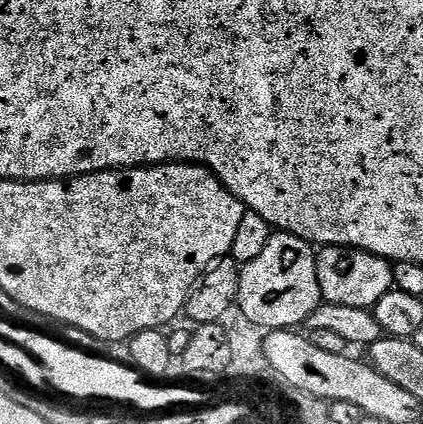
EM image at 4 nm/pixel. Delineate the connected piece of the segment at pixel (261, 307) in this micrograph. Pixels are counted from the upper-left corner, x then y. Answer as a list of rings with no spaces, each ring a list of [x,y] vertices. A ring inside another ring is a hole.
[[[286,232],[272,233],[265,252],[261,252],[261,256],[257,256],[257,260],[246,263],[242,267],[239,276],[238,313],[252,327],[254,325],[264,326],[264,331],[267,332],[291,330],[292,328],[299,328],[303,321],[303,324],[306,323],[323,302],[323,293],[317,280],[316,253],[316,247],[305,241],[304,238],[298,238]]]

